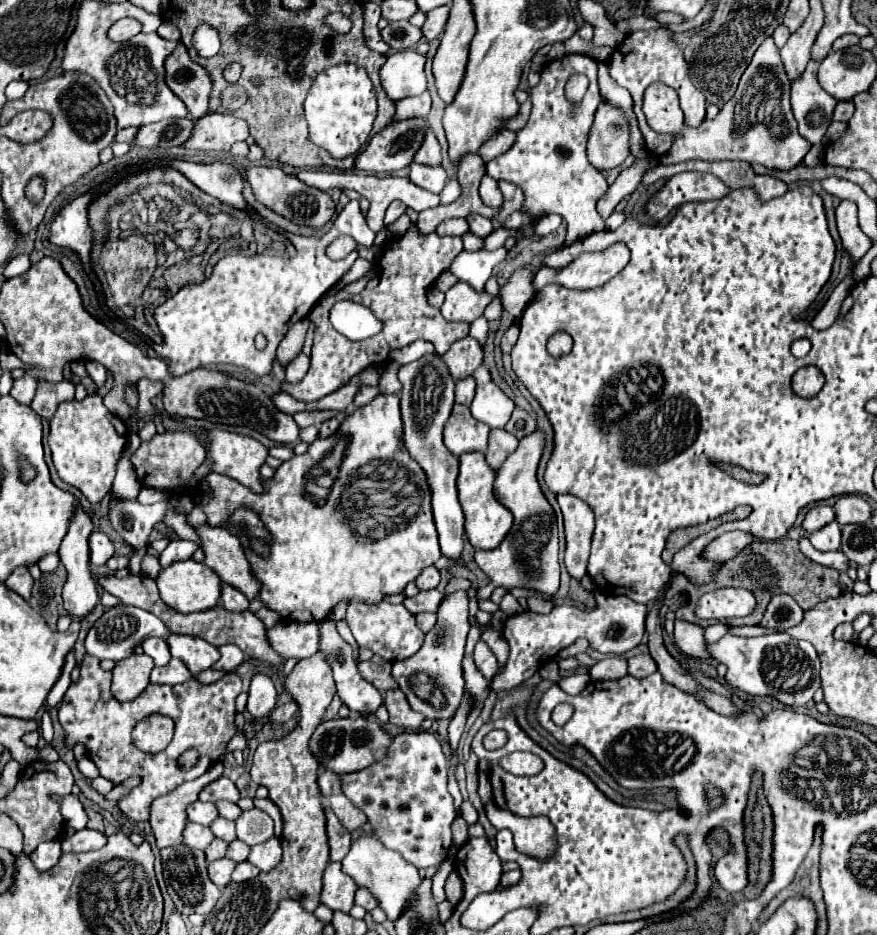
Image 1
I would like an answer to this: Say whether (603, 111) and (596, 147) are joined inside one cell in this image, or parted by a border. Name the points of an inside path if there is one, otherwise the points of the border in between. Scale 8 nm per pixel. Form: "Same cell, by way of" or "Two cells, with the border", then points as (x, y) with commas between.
Same cell, by way of (595, 143)

